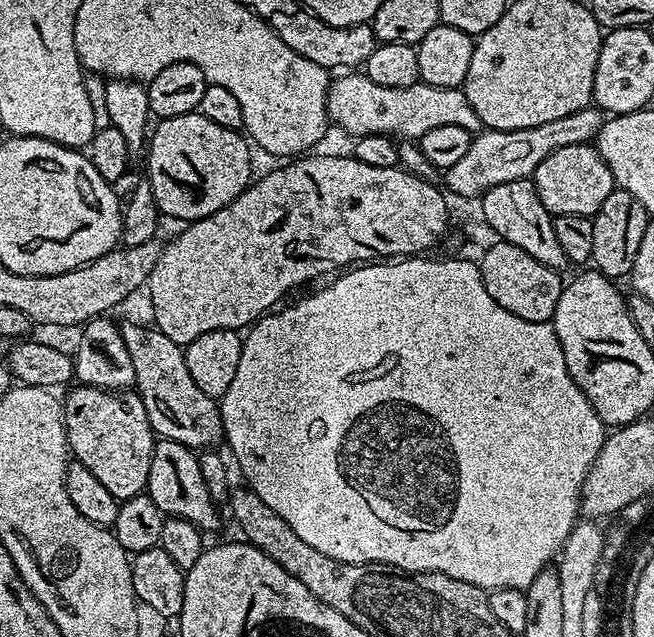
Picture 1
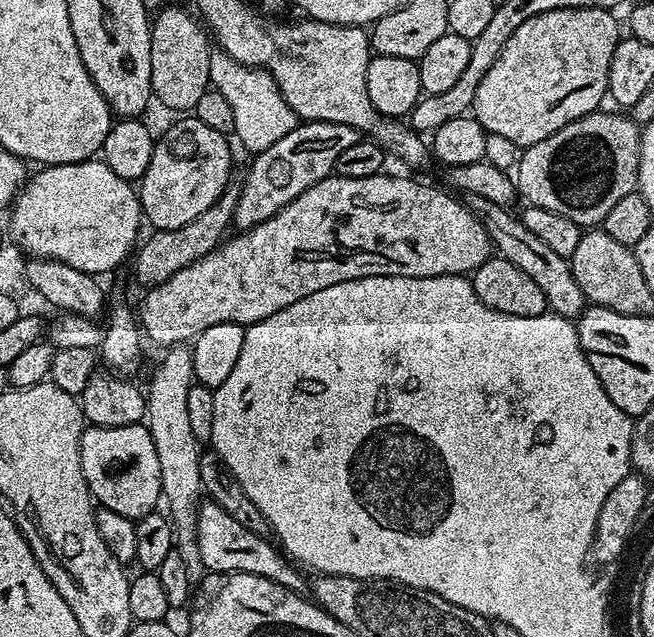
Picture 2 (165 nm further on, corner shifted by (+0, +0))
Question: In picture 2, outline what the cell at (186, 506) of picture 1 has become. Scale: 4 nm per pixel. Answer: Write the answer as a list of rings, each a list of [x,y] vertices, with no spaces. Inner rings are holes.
[[[211,502],[201,503],[195,509],[194,519],[198,554],[208,572],[258,574],[262,578],[270,578],[270,582],[278,582],[278,586],[286,586],[286,590],[291,592],[304,594],[309,591],[309,581],[304,581],[305,573],[300,571],[271,539],[255,536],[253,532],[246,530],[246,526],[230,518],[230,514],[222,510],[222,506]]]

